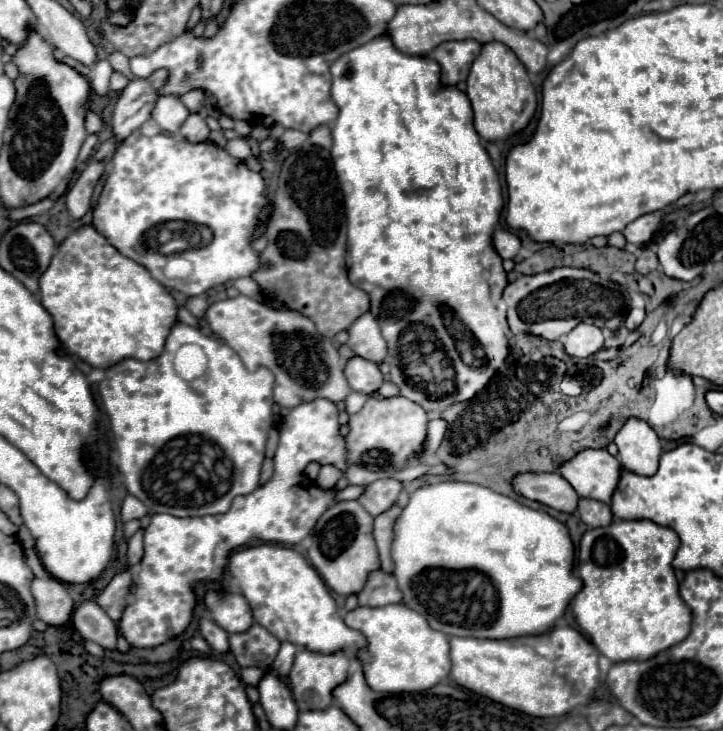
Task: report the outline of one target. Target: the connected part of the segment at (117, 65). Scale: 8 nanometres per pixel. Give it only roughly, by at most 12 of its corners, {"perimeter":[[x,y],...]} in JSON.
{"perimeter":[[113,50],[107,54],[113,70],[123,72],[127,78],[133,78],[129,70],[129,58]]}

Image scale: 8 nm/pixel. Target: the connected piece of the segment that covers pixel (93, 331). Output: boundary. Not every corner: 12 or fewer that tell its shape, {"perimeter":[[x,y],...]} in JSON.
{"perimeter":[[93,226],[39,280],[61,350],[153,360],[173,296]]}

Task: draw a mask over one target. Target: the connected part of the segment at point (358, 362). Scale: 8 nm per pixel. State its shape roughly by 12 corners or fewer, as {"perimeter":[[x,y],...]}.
{"perimeter":[[361,356],[347,360],[353,390],[373,394],[383,384],[379,366]]}

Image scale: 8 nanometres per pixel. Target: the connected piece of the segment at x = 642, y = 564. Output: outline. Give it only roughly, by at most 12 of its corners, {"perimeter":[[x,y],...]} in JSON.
{"perimeter":[[649,520],[587,530],[577,624],[611,666],[683,642],[679,538]]}

